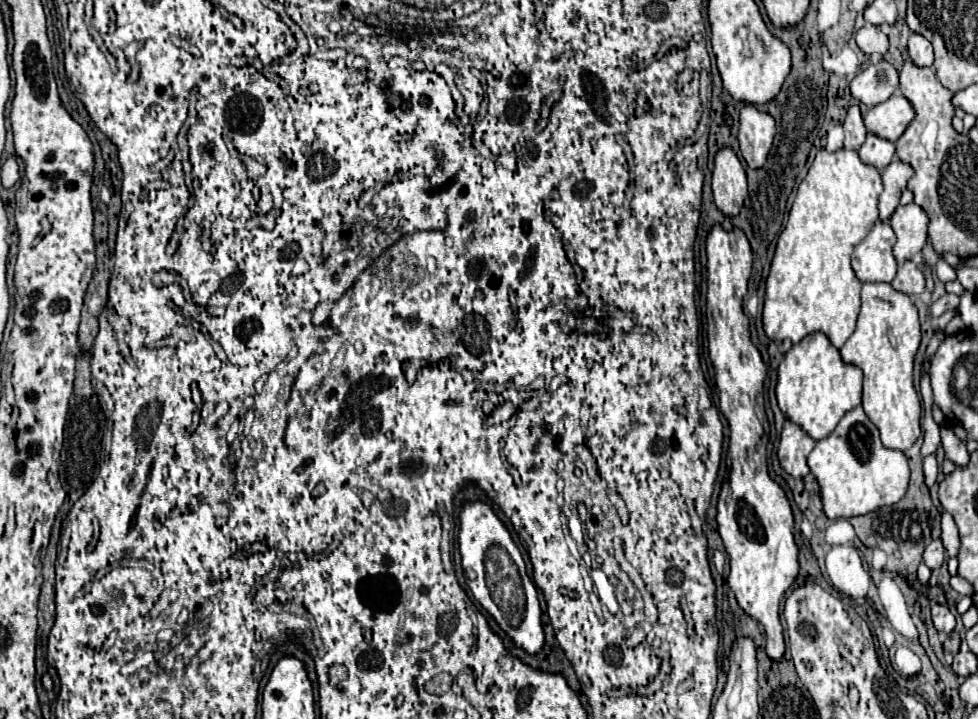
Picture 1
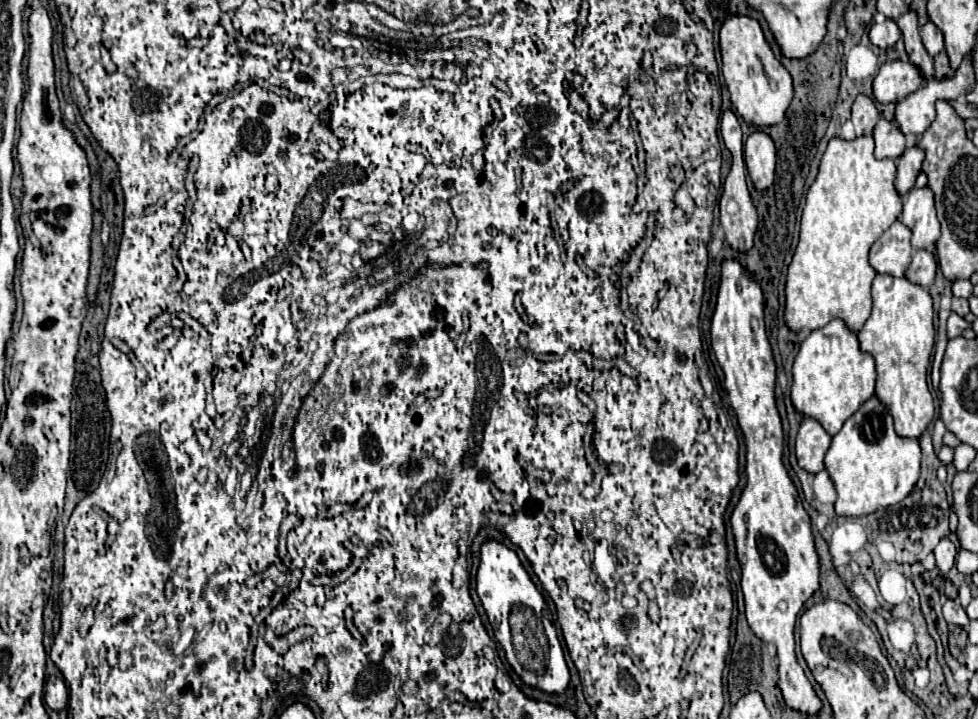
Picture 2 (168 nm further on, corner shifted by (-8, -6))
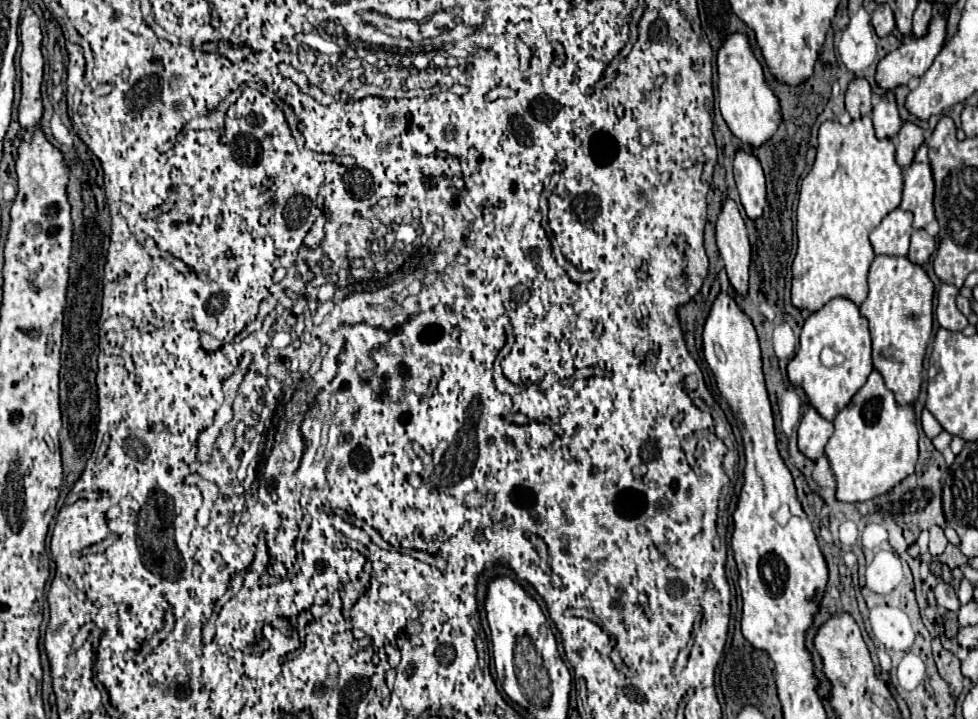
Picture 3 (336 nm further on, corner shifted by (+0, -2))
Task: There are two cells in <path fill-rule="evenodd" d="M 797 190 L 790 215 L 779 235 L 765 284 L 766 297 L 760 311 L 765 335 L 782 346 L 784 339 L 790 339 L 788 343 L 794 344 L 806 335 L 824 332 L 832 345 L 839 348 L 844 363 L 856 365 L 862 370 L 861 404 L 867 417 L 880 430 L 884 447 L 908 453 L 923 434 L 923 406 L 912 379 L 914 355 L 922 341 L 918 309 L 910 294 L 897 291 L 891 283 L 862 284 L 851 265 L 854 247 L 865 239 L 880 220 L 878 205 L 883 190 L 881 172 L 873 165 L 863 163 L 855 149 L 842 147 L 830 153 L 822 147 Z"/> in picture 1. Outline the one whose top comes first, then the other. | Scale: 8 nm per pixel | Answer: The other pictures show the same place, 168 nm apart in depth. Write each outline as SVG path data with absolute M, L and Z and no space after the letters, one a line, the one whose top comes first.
M822 147L797 190L790 215L779 235L765 284L766 297L760 311L763 329L770 340L781 346L784 339L790 339L790 344L799 343L806 335L822 331L834 347L841 348L854 333L861 309L862 282L853 270L851 256L854 247L865 239L880 220L878 205L883 190L881 172L873 165L863 163L855 149L842 147L830 153Z
M866 282L861 289L861 309L852 336L839 348L844 363L856 365L863 372L861 404L870 421L880 430L884 447L908 453L923 434L923 406L914 389L914 359L922 331L918 309L910 294L904 294L891 283Z

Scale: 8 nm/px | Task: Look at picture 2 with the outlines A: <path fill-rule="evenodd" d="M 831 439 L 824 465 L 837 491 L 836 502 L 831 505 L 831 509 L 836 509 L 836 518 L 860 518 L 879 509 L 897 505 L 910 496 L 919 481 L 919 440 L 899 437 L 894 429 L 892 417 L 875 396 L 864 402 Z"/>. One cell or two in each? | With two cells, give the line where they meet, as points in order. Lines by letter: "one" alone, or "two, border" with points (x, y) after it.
A: one

